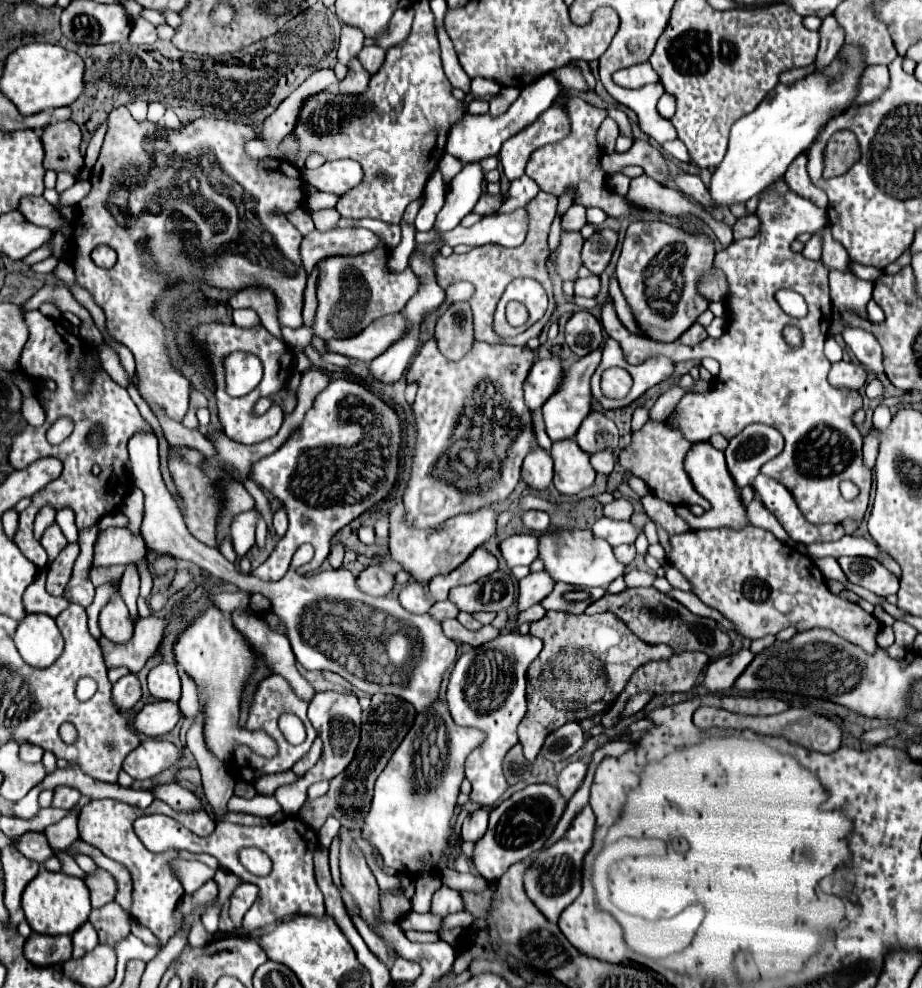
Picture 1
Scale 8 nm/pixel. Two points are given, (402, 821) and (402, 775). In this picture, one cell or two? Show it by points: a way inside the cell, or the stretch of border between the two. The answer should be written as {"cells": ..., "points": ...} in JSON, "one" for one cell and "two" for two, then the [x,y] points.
{"cells":"one","points":[[400,798]]}

